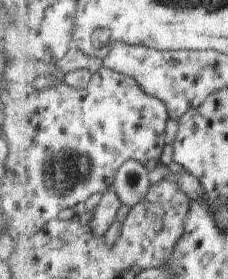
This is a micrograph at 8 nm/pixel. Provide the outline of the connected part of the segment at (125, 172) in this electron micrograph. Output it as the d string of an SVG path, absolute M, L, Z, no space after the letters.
M138 160L127 161L117 173L113 183L124 205L136 207L150 191L151 185L149 171Z

